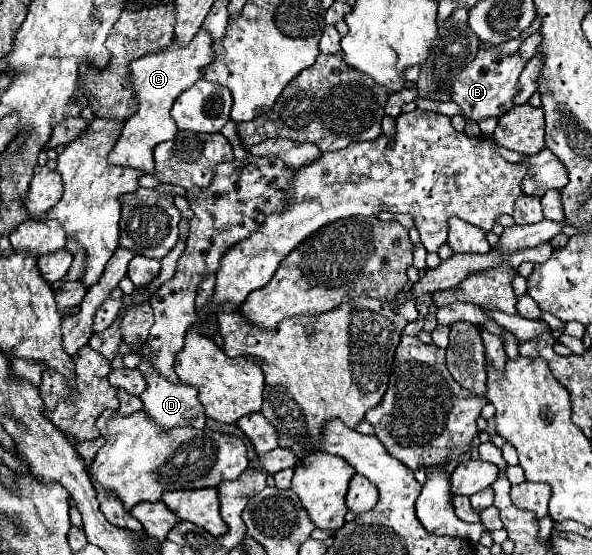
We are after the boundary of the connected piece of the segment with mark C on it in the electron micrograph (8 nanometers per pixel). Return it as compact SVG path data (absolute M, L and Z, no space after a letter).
M200 30L186 48L178 48L176 44L172 44L166 48L166 52L148 54L130 62L128 80L132 82L132 90L138 100L138 110L126 120L120 138L108 154L108 164L122 168L138 168L144 174L154 174L154 146L164 140L172 140L178 132L174 120L170 118L170 108L180 96L180 92L188 90L196 80L200 80L200 68L212 62L212 54L212 38L206 30Z

